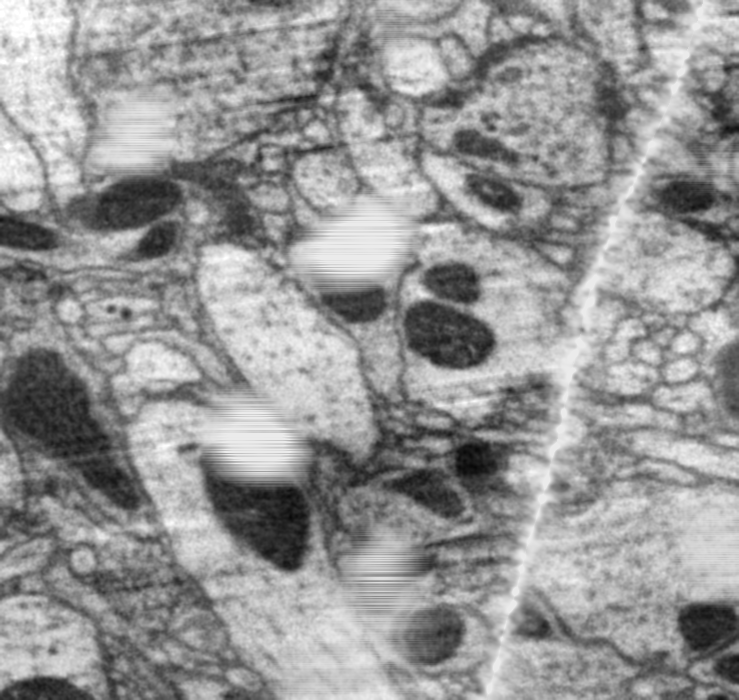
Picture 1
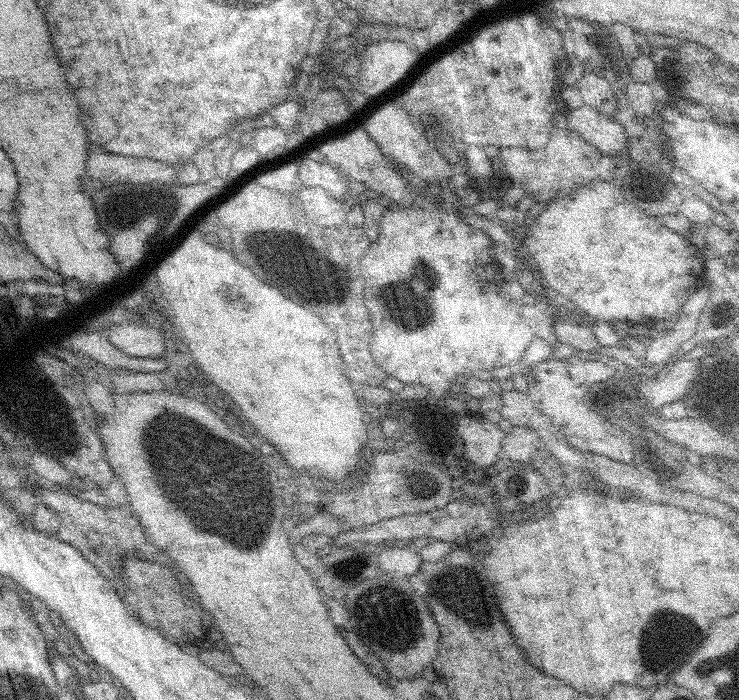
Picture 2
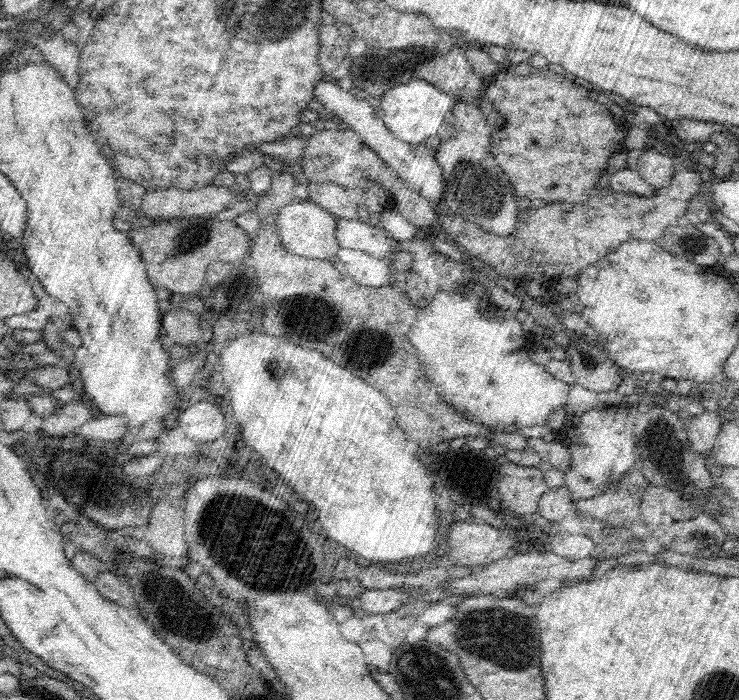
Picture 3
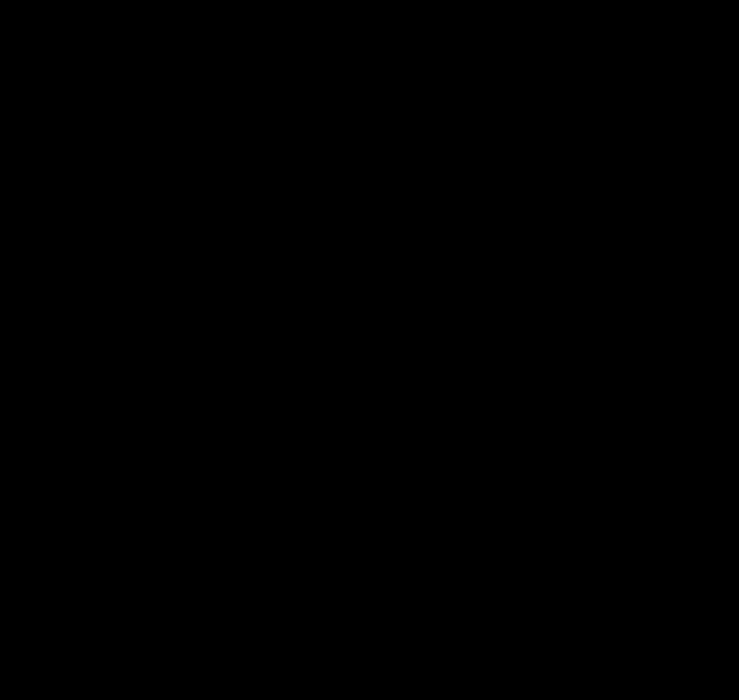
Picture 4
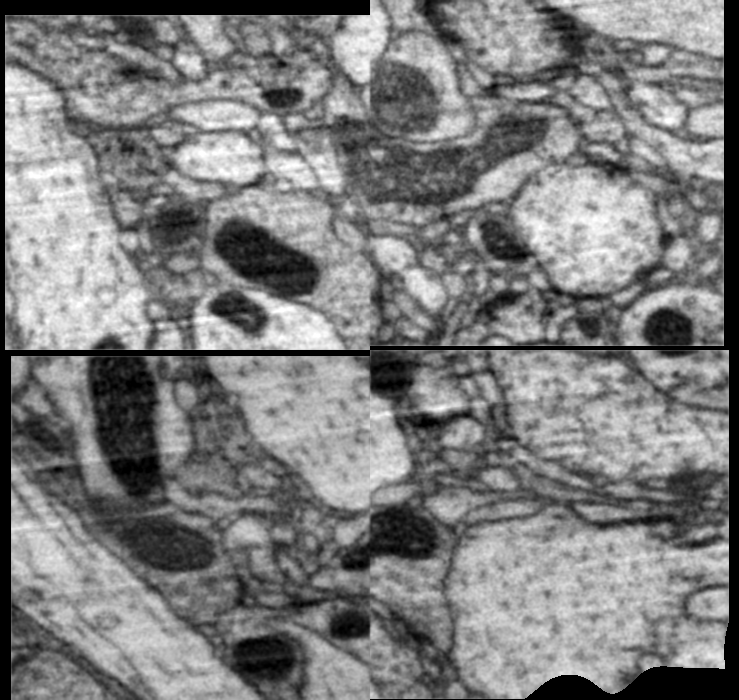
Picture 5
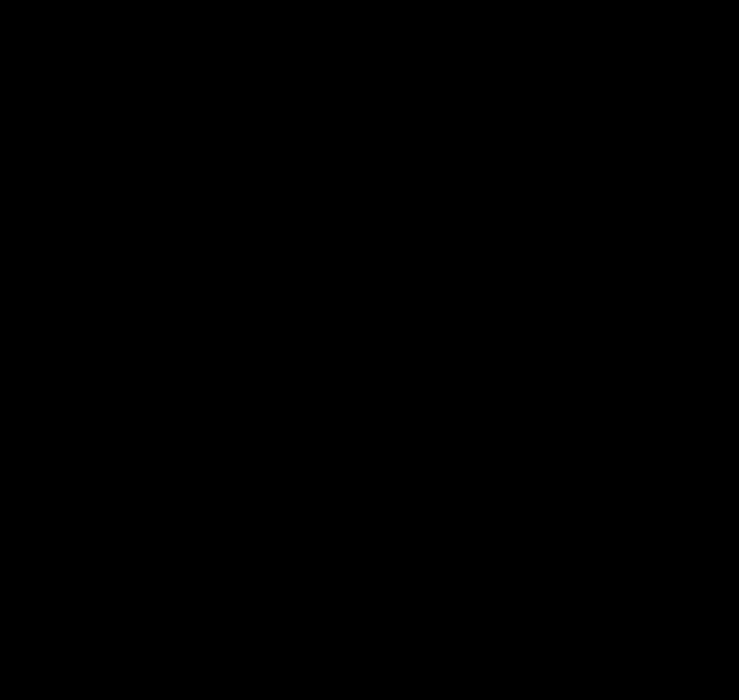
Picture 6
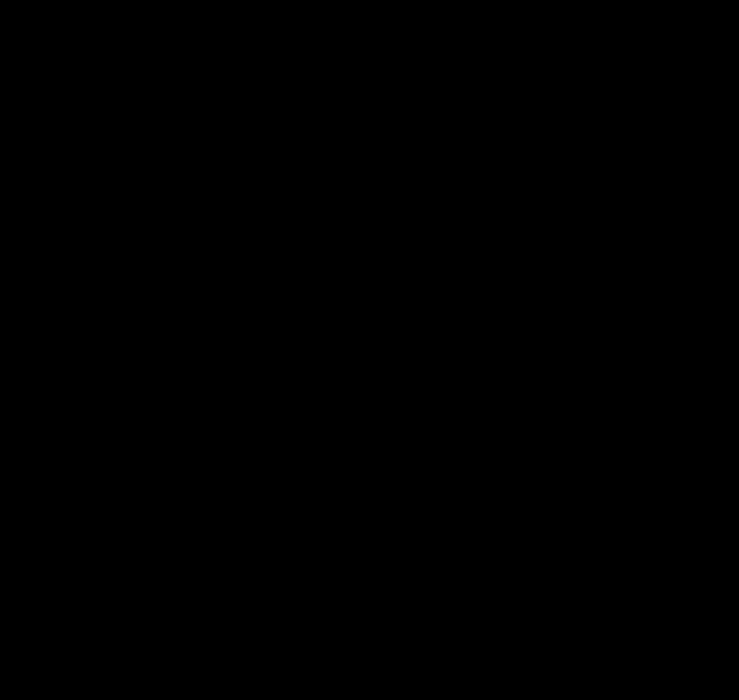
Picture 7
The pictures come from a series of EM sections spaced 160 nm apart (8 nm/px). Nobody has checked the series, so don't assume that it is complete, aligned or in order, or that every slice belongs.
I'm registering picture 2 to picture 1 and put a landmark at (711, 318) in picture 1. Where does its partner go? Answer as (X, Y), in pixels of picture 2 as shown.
(669, 317)

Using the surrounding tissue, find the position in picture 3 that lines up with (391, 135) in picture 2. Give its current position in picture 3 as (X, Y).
(437, 201)

